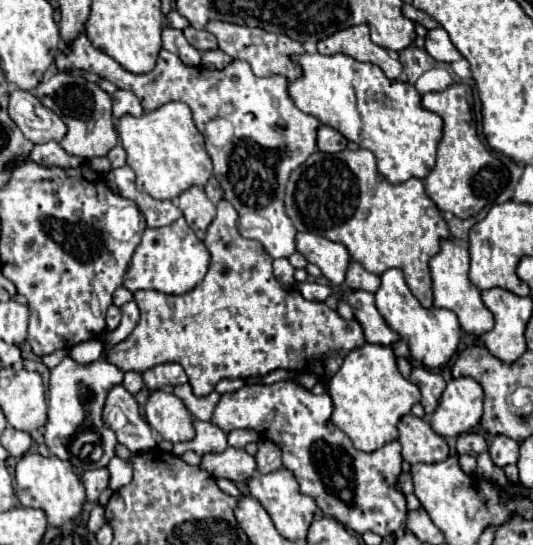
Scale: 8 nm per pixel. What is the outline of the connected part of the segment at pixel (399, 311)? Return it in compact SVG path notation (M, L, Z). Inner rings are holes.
M398 268L386 270L380 278L382 284L374 294L376 308L382 314L382 318L388 322L388 326L396 330L402 336L402 340L408 344L412 358L428 368L440 368L442 364L446 364L460 344L462 330L458 324L458 316L452 310L444 310L444 308L430 308L430 310L422 308L422 304L414 298Z

